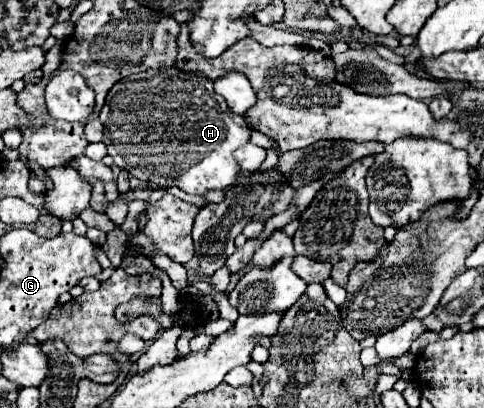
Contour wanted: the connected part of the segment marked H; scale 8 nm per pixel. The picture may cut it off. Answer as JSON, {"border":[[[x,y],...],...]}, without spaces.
{"border":[[[177,67],[149,69],[149,71],[145,71],[145,73],[139,73],[139,75],[131,75],[131,77],[121,79],[119,83],[115,83],[115,85],[111,87],[111,91],[109,91],[109,95],[107,95],[107,101],[105,101],[105,105],[103,105],[101,113],[99,113],[99,119],[101,119],[101,123],[105,125],[105,129],[103,129],[103,143],[105,143],[107,153],[113,157],[113,161],[115,161],[117,167],[127,169],[129,175],[133,175],[133,177],[137,177],[137,179],[141,179],[141,181],[151,181],[151,183],[157,183],[157,185],[161,185],[161,187],[165,187],[165,189],[169,189],[169,187],[179,187],[181,191],[191,193],[191,195],[205,195],[205,193],[211,191],[211,189],[221,189],[221,191],[223,191],[223,189],[235,185],[235,179],[237,179],[237,175],[239,175],[241,169],[239,169],[239,165],[237,165],[237,161],[235,161],[235,157],[233,157],[233,151],[239,149],[241,145],[245,145],[245,143],[249,141],[249,137],[251,137],[251,129],[247,127],[245,119],[229,111],[229,107],[227,107],[227,103],[223,101],[223,97],[219,97],[219,95],[213,91],[213,81],[211,81],[211,79],[193,77],[193,75],[185,73],[185,71],[179,71]]]}

